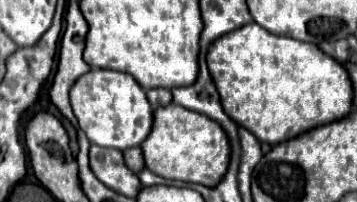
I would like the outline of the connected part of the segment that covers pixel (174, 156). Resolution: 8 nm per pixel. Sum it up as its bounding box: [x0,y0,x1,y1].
[140,103,230,185]

